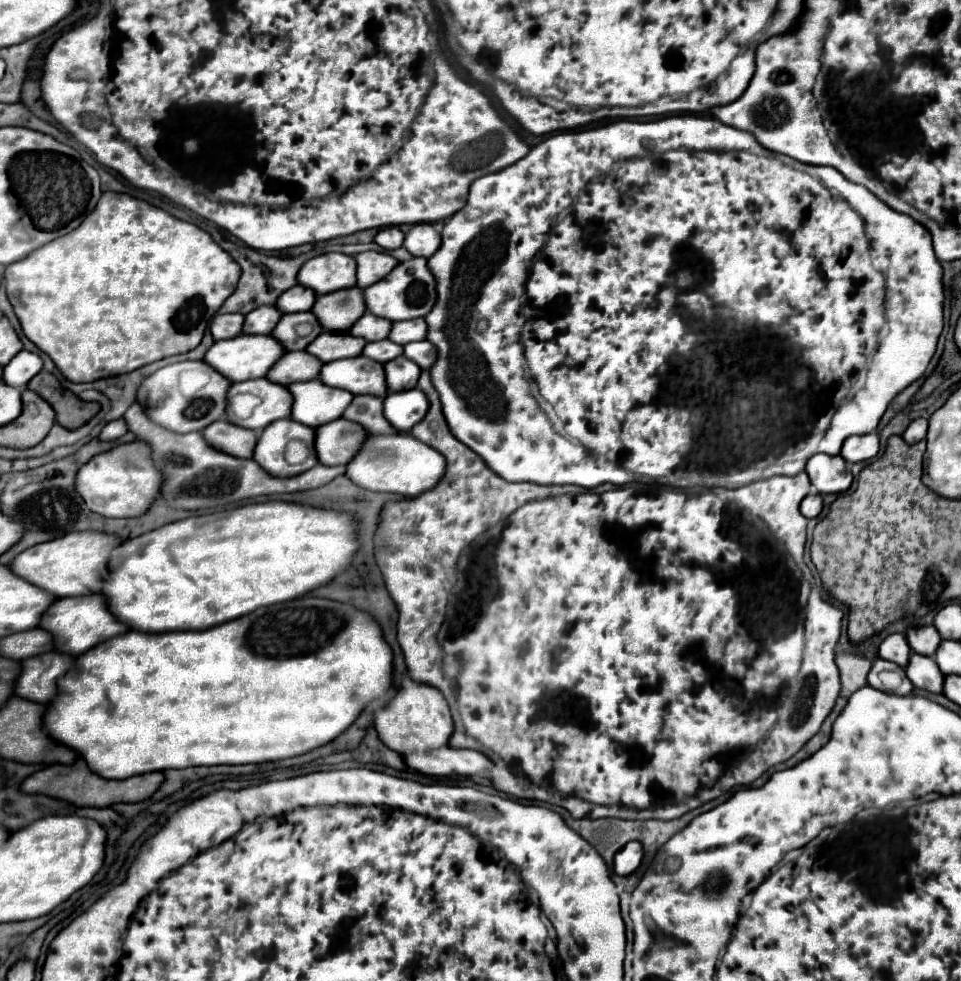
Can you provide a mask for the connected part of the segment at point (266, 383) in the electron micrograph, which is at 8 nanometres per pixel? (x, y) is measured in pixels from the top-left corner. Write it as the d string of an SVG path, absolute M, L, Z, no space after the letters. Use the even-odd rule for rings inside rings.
M257 378L257 380L247 380L247 382L239 382L239 384L233 384L231 386L231 394L241 394L241 392L249 392L249 394L259 396L261 398L261 404L253 410L253 414L247 420L237 418L229 410L227 412L229 422L233 422L237 426L243 426L243 428L251 428L255 432L261 432L271 422L291 416L293 394L289 392L287 386L273 384L267 378Z

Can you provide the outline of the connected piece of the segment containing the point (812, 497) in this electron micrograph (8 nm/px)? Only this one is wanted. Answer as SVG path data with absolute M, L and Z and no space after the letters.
M809 494L809 496L801 502L801 514L803 514L805 518L815 518L815 516L819 516L821 508L823 508L823 498L821 498L821 494Z

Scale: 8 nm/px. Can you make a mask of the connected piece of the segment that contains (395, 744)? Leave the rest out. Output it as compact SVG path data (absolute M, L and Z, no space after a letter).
M405 678L403 688L399 690L399 694L379 712L375 712L375 728L379 732L379 738L383 740L385 746L389 746L391 750L399 752L399 754L417 754L417 752L427 752L427 750L437 750L437 748L445 748L449 746L449 738L453 736L453 718L449 712L449 706L443 698L443 694L437 688L429 688L425 684L417 684L411 678Z

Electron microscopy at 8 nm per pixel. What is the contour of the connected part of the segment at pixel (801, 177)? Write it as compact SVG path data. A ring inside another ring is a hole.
M683 114L683 116L665 116L648 122L619 119L589 130L552 134L543 142L539 142L535 148L531 148L529 154L517 160L515 164L495 174L477 178L469 188L469 200L465 208L453 214L445 222L441 236L443 236L441 248L427 262L437 278L437 288L439 288L437 304L425 316L429 326L427 340L433 342L439 350L437 362L431 368L431 382L441 396L443 414L453 436L465 446L469 446L473 452L477 452L487 464L487 468L507 482L527 480L535 484L575 484L583 488L595 488L607 482L615 486L623 486L629 482L643 482L677 486L677 488L706 486L736 489L756 480L777 475L795 476L799 472L807 474L805 466L813 455L825 453L829 456L837 456L841 452L845 438L853 434L869 434L877 430L879 420L885 414L891 400L899 392L903 392L909 384L919 380L927 370L943 330L943 302L945 302L943 268L933 254L931 238L925 226L921 226L907 214L895 212L877 196L873 196L865 186L845 180L835 168L801 164L789 156L767 150L757 142L753 134L741 132L709 116ZM523 294L527 294L527 300L515 300L521 298ZM781 334L785 334L791 340L791 344L799 350L801 364L811 372L809 382L805 382L809 388L807 390L803 388L801 400L799 394L793 394L793 386L789 386L789 374L793 374L793 370L801 374L801 366L795 366L795 358L789 358L789 342L781 342ZM691 345L696 345L693 348L694 354L701 358L695 360L681 358L689 354L687 348ZM715 380L721 380L721 384L709 386L709 390L713 390L713 402L707 402L707 384ZM725 380L733 390L727 392L727 388L721 388L725 386ZM843 398L850 400L841 406L841 410L837 410L837 404L843 402Z

